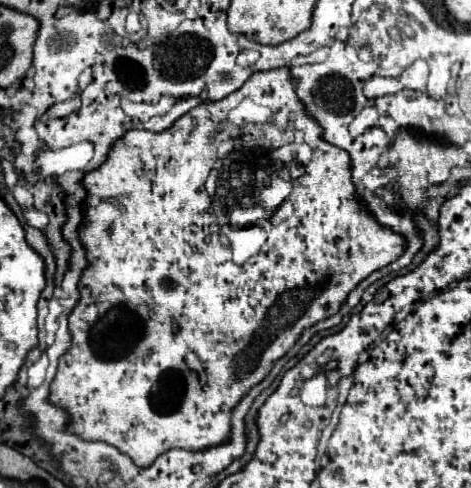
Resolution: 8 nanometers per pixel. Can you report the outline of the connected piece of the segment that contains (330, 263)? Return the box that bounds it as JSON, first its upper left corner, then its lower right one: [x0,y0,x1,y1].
[49,68,405,468]

